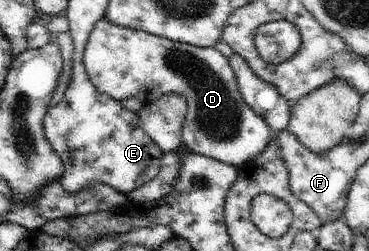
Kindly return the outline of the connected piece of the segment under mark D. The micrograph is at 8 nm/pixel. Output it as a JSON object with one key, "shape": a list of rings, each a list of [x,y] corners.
{"shape":[[[103,16],[95,24],[84,47],[83,65],[89,79],[98,92],[107,94],[117,101],[129,97],[141,97],[144,105],[149,105],[169,92],[183,94],[188,101],[188,112],[182,125],[183,147],[193,153],[237,166],[239,169],[255,159],[270,142],[273,135],[270,127],[262,117],[259,117],[240,94],[235,72],[226,58],[217,49],[202,48],[186,43],[172,42],[143,30],[123,27],[110,23]]]}

